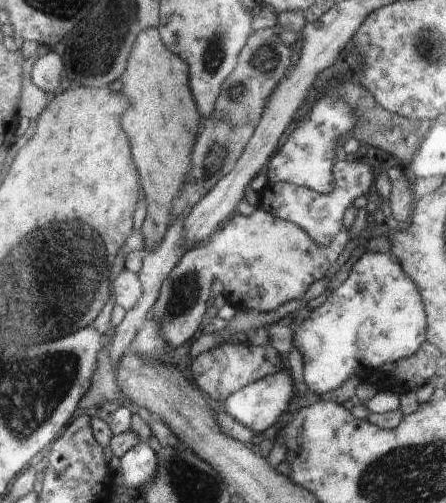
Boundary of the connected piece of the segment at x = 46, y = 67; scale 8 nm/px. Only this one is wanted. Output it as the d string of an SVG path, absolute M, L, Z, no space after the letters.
M51 51L36 61L30 73L30 81L45 93L54 93L64 77L64 61Z

